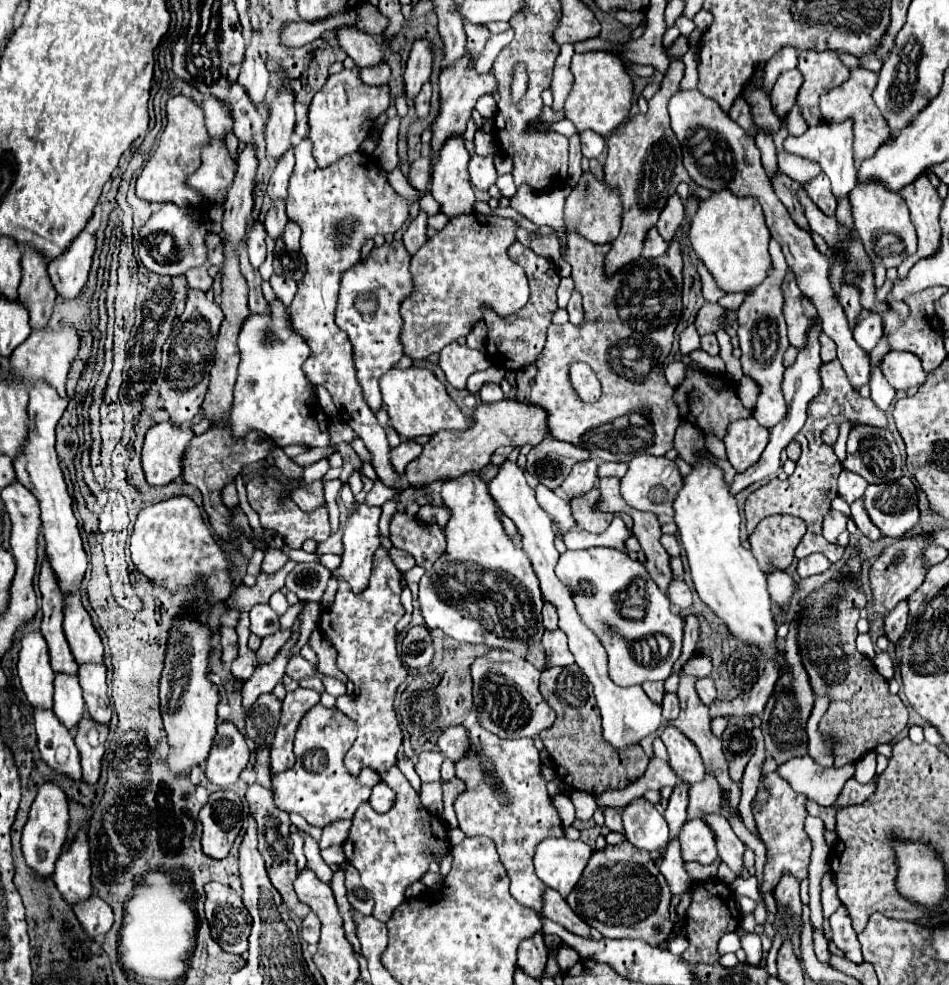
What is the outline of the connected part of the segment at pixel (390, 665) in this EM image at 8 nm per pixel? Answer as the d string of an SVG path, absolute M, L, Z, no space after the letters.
M379 547L373 559L373 573L369 585L361 593L353 593L349 583L341 581L335 603L321 613L319 629L337 649L337 667L355 685L357 703L357 725L359 735L345 755L345 769L357 777L361 769L369 767L377 773L387 771L396 764L397 751L401 747L401 727L395 717L393 699L397 687L405 681L407 669L397 655L397 621L405 615L399 601L401 595L401 573L389 557L385 547Z

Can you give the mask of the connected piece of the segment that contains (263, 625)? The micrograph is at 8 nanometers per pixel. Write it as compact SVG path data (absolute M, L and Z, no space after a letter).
M253 605L251 607L251 633L257 637L267 637L279 631L279 615L269 605Z

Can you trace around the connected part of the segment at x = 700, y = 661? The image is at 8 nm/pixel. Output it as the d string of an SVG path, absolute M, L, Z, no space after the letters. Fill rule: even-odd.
M695 655L691 657L691 661L685 665L685 669L689 671L689 675L695 675L695 677L707 677L713 669L711 665L711 657L707 655Z

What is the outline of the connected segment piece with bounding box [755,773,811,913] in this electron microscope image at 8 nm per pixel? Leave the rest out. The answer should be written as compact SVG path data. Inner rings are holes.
M777 773L765 775L763 783L769 787L771 797L765 805L755 809L759 835L761 835L761 841L767 847L767 863L765 863L765 871L763 871L765 879L763 879L761 891L763 891L763 899L765 899L767 909L771 913L775 913L777 905L775 905L775 899L773 899L773 889L781 881L781 875L785 875L785 873L793 875L799 883L803 879L807 879L807 867L809 867L809 855L811 855L811 843L809 843L809 837L803 831L803 821L805 821L805 815L807 815L807 809L805 809L807 797L793 791L789 787L789 783L785 783L785 779L781 779Z

